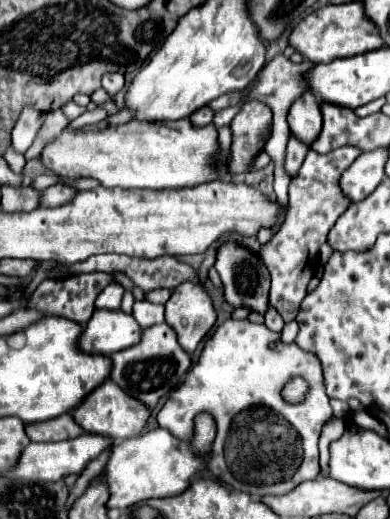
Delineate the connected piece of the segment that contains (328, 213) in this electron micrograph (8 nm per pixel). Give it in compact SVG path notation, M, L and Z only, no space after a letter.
M344 146L328 154L308 150L298 176L290 182L290 206L286 220L280 232L260 250L260 258L266 262L272 276L270 304L280 312L284 322L296 318L300 302L308 294L308 282L316 272L318 248L326 242L328 230L334 226L338 216L352 206L352 200L340 188L340 178L361 153L352 146Z

